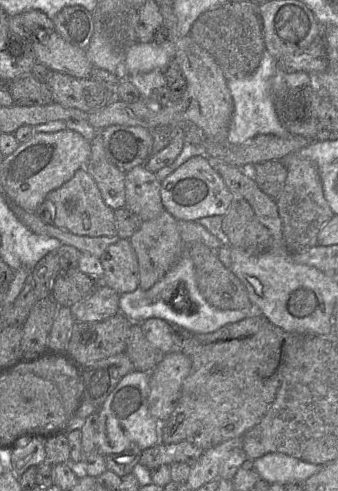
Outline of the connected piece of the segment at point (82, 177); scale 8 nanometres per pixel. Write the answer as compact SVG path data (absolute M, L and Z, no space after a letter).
M86 168L79 169L72 179L51 191L47 199L54 206L53 225L80 236L117 236L115 210L104 202L101 192Z

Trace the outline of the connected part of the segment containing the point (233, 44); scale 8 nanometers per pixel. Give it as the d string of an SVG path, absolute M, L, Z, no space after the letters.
M249 1L226 2L209 8L194 22L189 35L215 59L226 80L253 73L266 50L259 4Z

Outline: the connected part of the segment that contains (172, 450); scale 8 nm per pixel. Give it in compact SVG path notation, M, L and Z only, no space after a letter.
M188 441L173 444L158 443L139 453L139 463L150 470L161 465L170 466L173 463L186 463L193 466L203 452L200 447Z

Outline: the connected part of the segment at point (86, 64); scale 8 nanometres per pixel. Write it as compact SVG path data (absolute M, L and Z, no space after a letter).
M38 30L37 38L31 41L37 62L52 71L76 78L91 78L93 65L87 58L85 49L70 44L55 30L49 34Z

